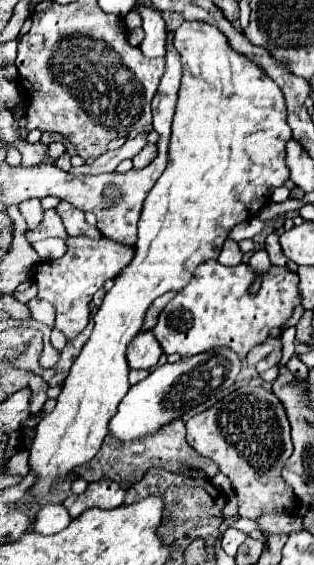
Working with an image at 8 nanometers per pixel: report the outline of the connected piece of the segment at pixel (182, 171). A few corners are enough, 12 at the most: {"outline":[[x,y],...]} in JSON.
{"outline":[[209,22],[177,28],[167,168],[105,294],[29,494],[89,462],[127,344],[289,178],[279,86]]}

